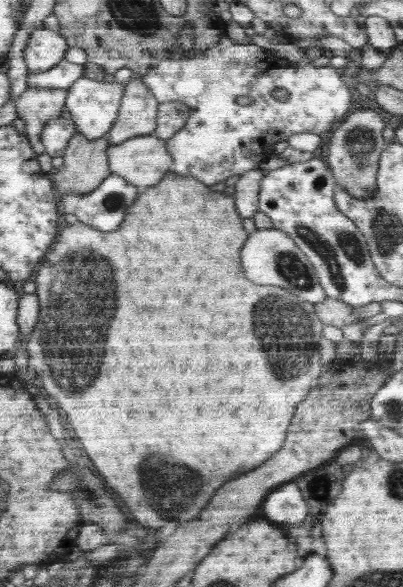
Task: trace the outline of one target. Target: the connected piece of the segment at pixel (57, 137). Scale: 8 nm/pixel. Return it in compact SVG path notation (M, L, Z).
M54 118L41 131L40 139L49 156L63 156L72 136L77 134L76 124L72 118Z

